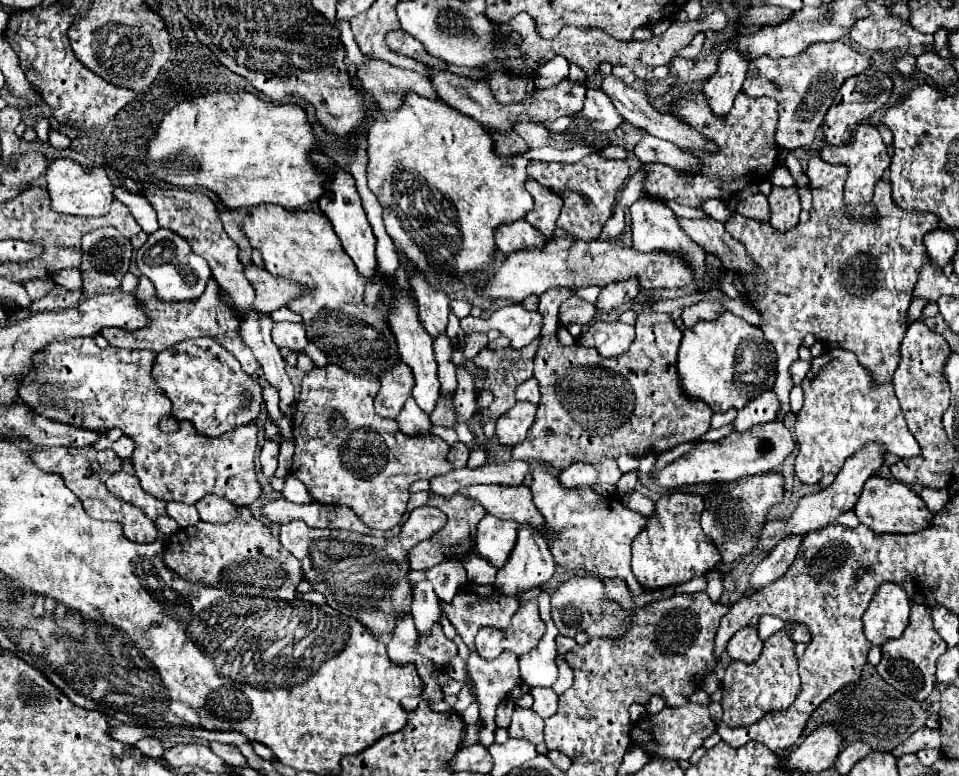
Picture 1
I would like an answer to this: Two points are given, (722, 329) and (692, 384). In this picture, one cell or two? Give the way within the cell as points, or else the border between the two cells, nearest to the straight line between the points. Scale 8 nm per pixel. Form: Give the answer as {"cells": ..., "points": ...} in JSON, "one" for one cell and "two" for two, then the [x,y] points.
{"cells":"one","points":[[697,352]]}

